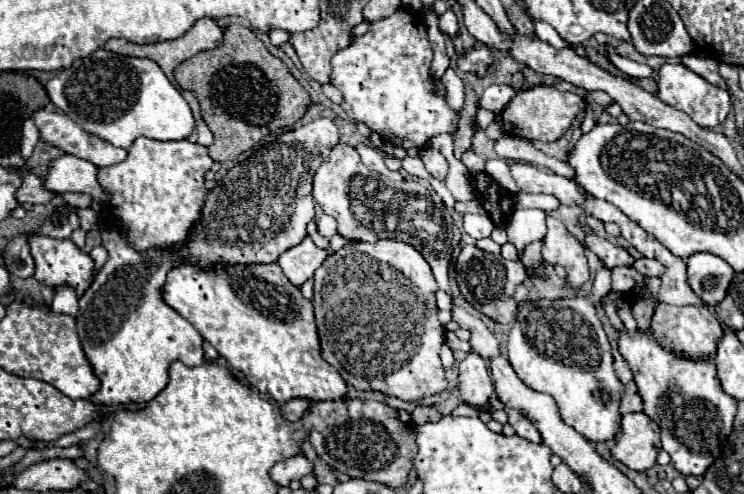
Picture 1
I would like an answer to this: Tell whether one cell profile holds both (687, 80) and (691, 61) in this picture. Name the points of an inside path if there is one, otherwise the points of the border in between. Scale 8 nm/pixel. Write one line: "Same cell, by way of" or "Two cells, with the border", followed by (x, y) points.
Two cells, with the border (681, 63), (702, 76), (702, 78), (705, 78), (710, 84), (727, 89)

